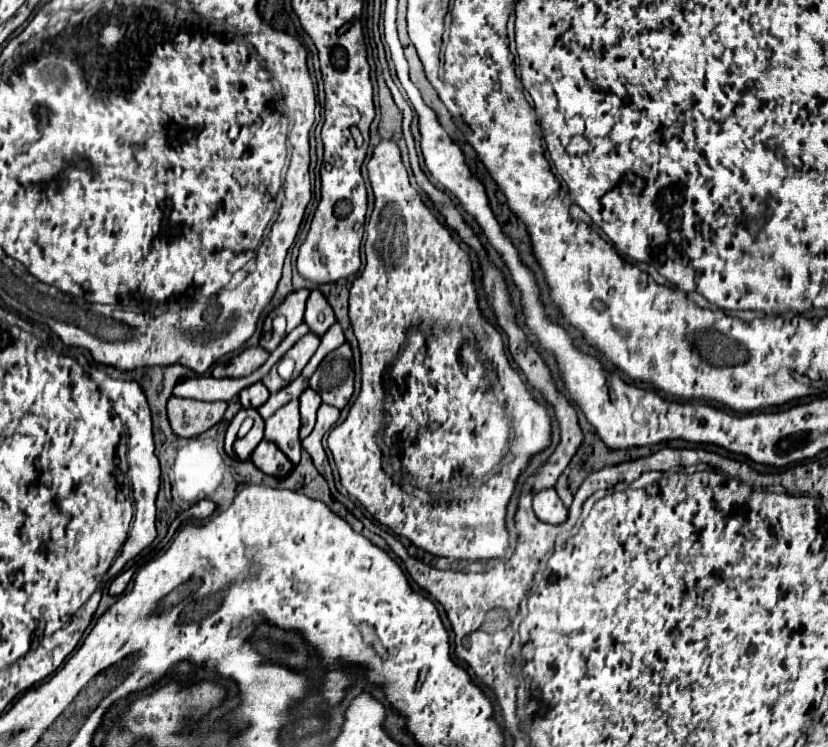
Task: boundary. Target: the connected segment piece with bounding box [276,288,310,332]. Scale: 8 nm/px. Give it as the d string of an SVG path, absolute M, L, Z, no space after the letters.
M296 290L292 294L288 294L288 298L276 308L278 314L284 314L288 320L288 332L292 332L298 324L302 324L302 316L304 316L304 306L308 300L310 290Z

